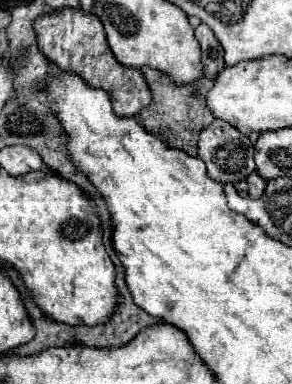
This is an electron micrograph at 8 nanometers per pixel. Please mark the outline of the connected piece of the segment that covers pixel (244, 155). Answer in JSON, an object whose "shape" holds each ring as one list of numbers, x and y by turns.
{"shape":[[215,119,209,127,199,133,197,157,207,165,207,175,219,183,237,183,255,171,253,163,253,143,247,135,239,133,233,125]]}

